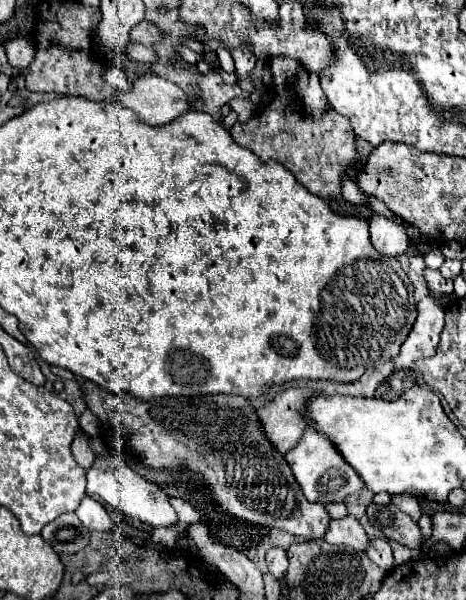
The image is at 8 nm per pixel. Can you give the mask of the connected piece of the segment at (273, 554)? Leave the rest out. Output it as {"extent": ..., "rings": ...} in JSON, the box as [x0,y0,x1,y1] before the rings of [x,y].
{"extent":[267,547,287,579],"rings":[[[271,547],[267,551],[267,569],[271,571],[273,577],[283,579],[285,571],[287,571],[287,559],[285,559],[285,549],[281,547]]]}

